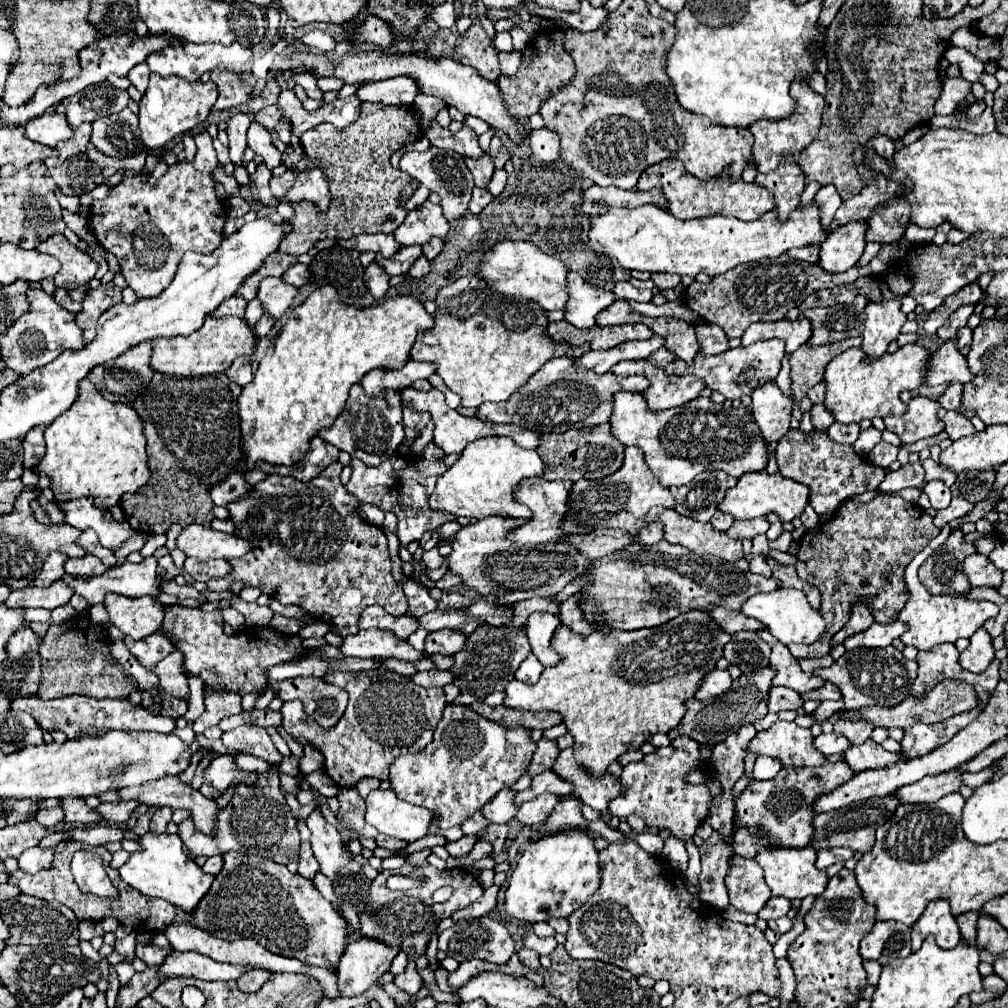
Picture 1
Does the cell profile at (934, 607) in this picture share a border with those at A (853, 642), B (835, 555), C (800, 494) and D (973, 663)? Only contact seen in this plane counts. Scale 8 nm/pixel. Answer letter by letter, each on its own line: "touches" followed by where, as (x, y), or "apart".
A: touches (905, 624)
B: touches (905, 569)
C: apart
D: touches (974, 632)

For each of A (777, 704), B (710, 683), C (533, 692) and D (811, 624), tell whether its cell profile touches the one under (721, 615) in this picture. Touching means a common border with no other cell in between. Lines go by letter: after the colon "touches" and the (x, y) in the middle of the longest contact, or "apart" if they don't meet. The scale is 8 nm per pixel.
A: apart
B: apart
C: touches (719, 625)
D: touches (752, 617)

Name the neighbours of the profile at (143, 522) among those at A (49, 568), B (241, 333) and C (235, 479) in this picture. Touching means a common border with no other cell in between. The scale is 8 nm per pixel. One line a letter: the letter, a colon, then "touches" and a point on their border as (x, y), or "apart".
A: apart
B: touches (189, 376)
C: touches (216, 484)

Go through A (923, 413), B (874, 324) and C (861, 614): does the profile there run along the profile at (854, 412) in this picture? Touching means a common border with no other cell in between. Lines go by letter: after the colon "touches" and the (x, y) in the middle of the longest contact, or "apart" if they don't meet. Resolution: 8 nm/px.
A: touches (896, 415)
B: touches (867, 357)
C: apart

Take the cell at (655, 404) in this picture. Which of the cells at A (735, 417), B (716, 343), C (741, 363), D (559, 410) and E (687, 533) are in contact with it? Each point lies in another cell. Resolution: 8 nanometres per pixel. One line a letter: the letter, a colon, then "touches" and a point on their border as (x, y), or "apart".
A: touches (668, 408)
B: apart
C: touches (686, 374)
D: touches (635, 374)
E: apart

